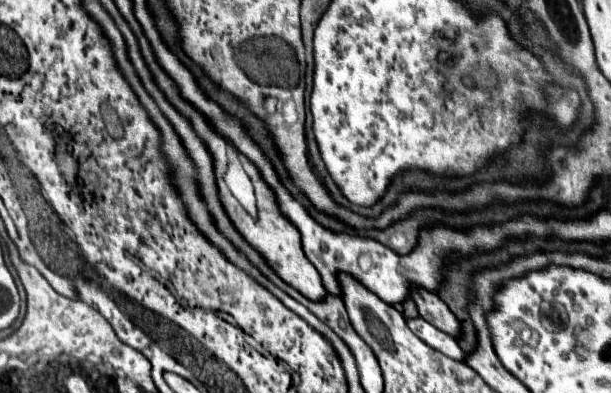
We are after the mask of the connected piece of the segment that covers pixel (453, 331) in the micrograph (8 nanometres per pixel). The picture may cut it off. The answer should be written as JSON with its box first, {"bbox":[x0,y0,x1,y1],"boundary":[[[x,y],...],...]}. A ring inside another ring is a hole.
{"bbox":[412,289,462,339],"boundary":[[[414,289],[412,299],[418,305],[420,317],[426,319],[430,325],[438,327],[440,331],[448,333],[454,339],[458,339],[462,335],[460,321],[456,319],[456,315],[448,309],[448,305],[436,293],[430,293],[430,291],[424,291],[424,289]]]}

